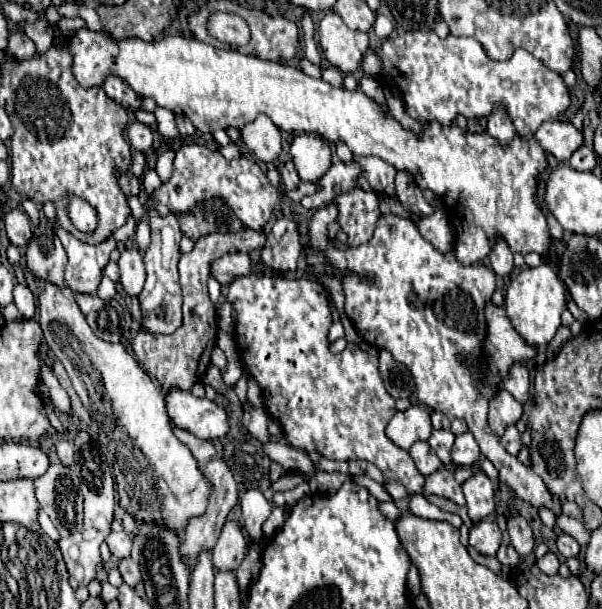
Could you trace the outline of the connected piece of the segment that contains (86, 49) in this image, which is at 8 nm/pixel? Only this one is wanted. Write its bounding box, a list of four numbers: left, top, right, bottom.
[62,28,552,266]

